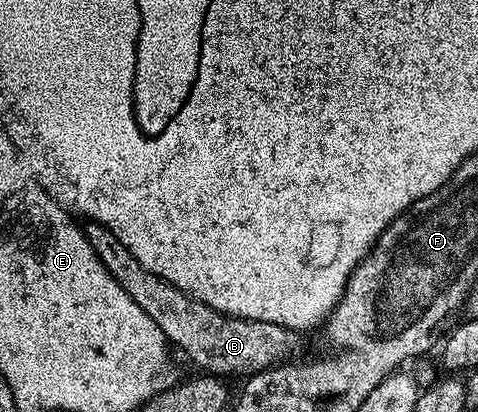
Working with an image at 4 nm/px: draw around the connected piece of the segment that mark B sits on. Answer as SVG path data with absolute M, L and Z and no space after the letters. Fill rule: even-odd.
M88 222L83 225L84 236L90 242L95 252L113 268L116 276L124 279L125 286L130 286L130 291L138 294L141 302L146 302L149 310L154 310L162 323L168 327L170 334L174 334L181 342L186 342L189 350L194 350L194 355L207 364L212 364L217 374L224 372L244 372L243 374L255 374L271 367L288 348L289 329L271 324L270 322L258 322L247 320L241 316L226 316L223 312L214 310L201 300L188 296L181 288L166 282L158 274L152 274L114 238L114 234L104 224Z

